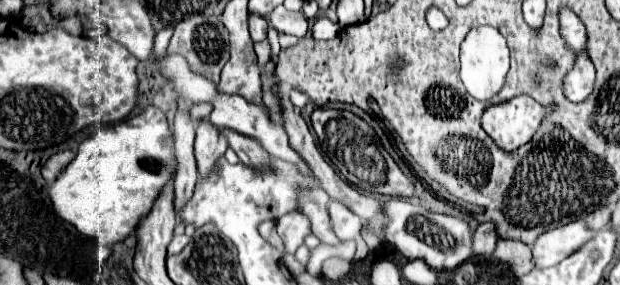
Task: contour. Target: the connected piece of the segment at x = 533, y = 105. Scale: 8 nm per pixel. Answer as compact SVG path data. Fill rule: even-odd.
M515 96L503 104L489 106L481 124L499 148L511 152L533 138L547 112L551 108L543 108L531 96Z

